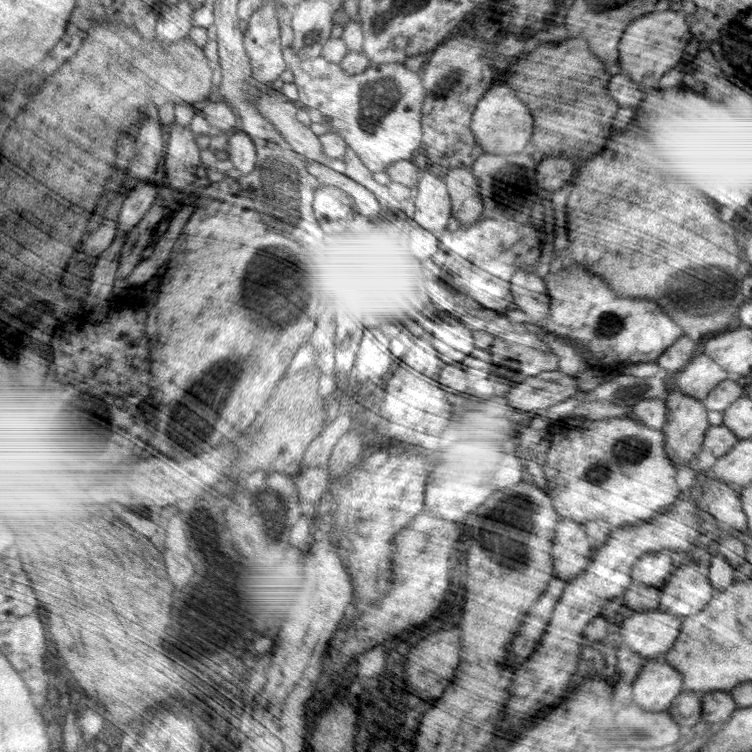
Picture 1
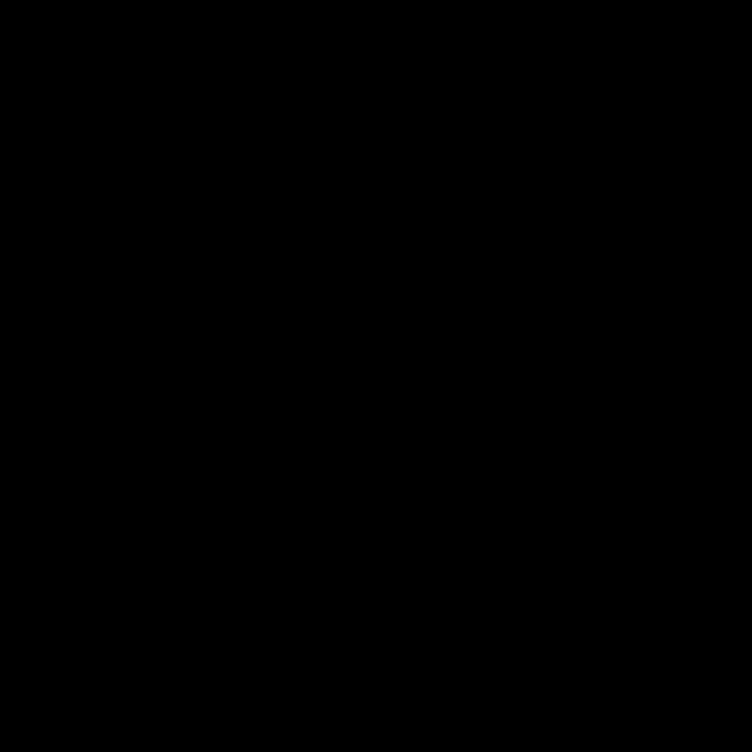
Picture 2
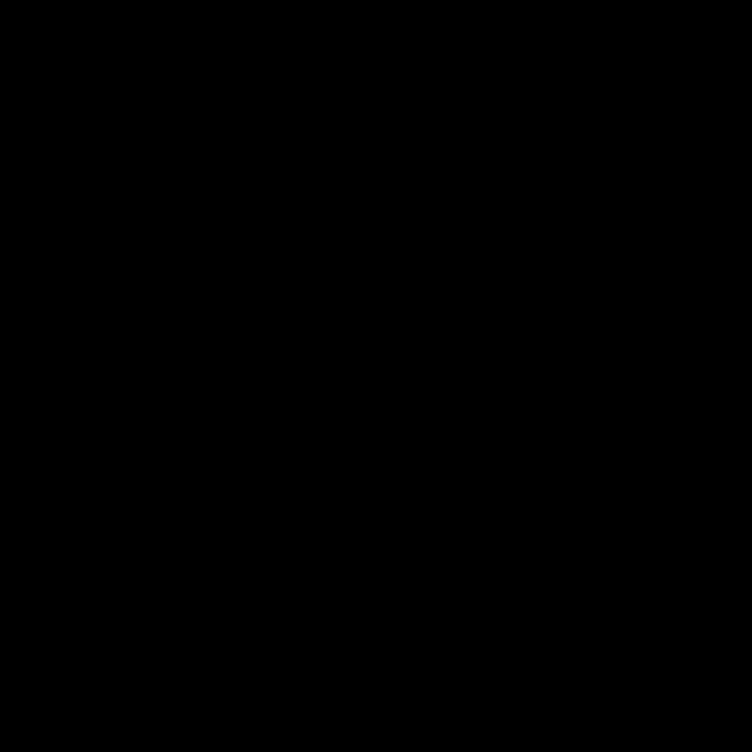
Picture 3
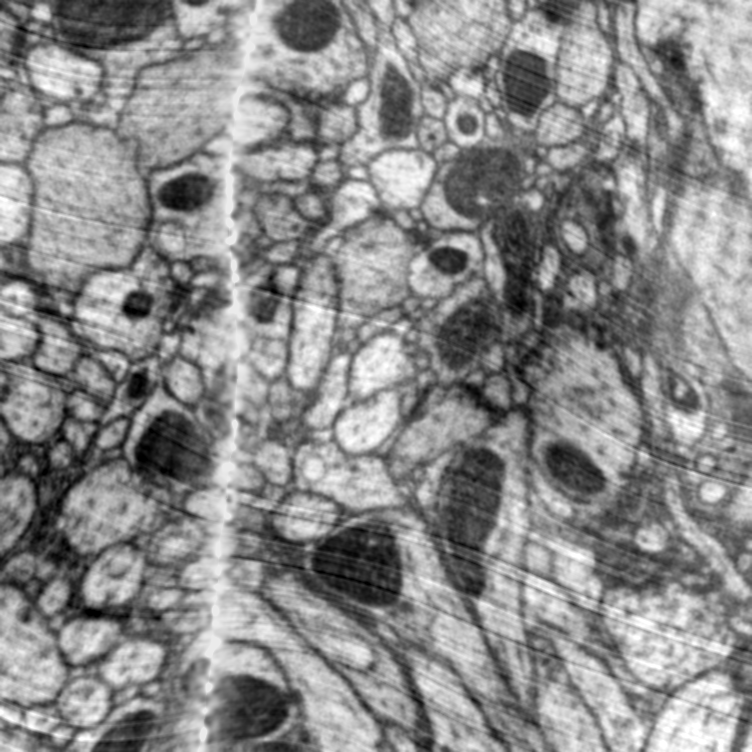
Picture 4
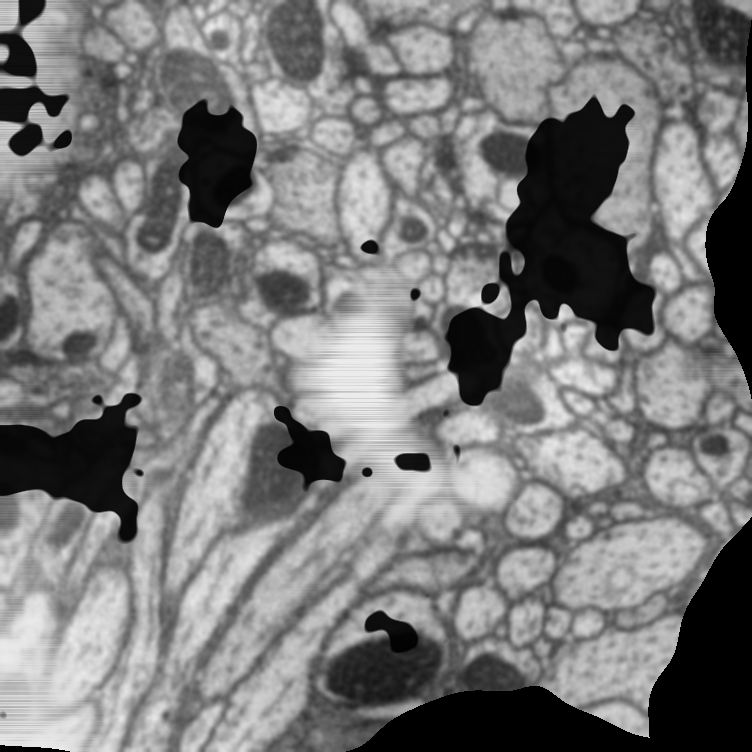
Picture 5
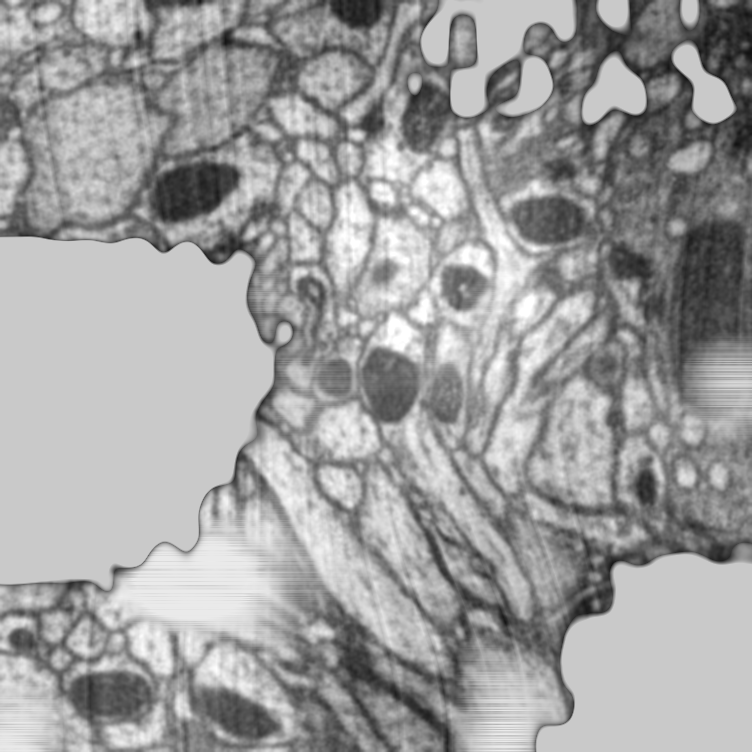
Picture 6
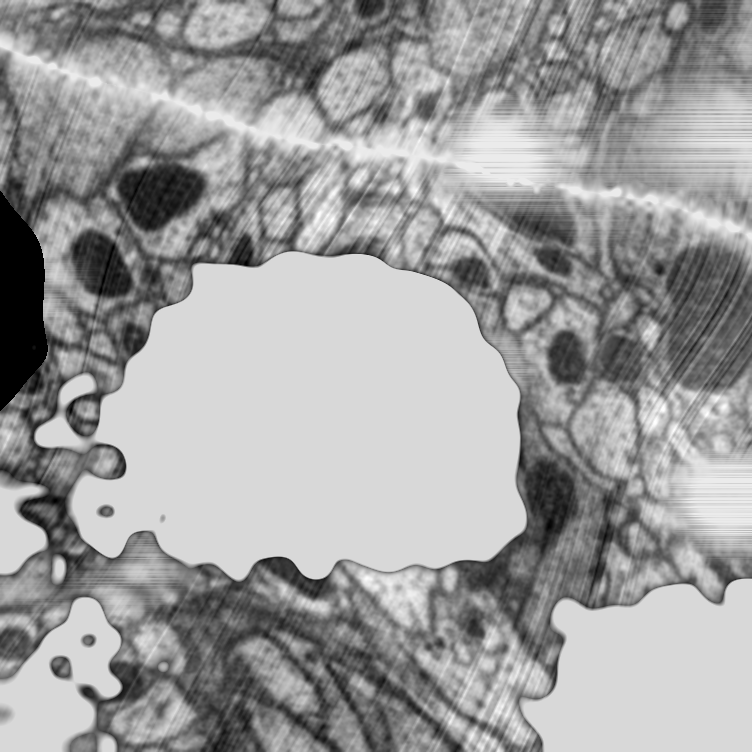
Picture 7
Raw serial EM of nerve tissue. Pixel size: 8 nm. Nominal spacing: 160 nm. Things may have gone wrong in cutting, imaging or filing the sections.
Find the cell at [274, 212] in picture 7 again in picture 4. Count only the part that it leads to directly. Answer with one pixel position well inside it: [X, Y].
[279, 221]

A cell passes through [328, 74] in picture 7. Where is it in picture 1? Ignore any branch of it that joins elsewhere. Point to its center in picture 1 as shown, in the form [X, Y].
[501, 125]

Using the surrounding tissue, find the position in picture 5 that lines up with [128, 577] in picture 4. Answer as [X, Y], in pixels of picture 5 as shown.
[515, 513]

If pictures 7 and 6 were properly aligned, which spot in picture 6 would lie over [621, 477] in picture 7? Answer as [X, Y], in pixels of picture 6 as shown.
[605, 520]

